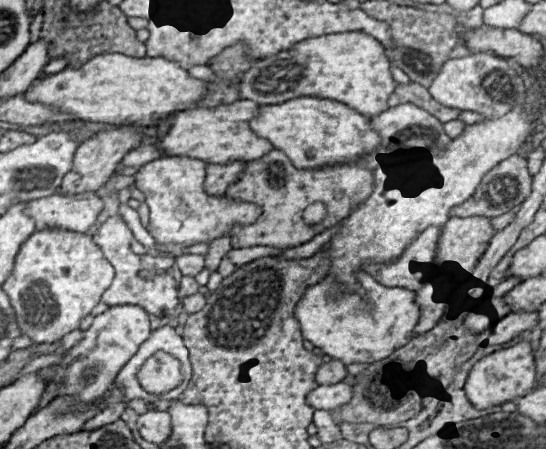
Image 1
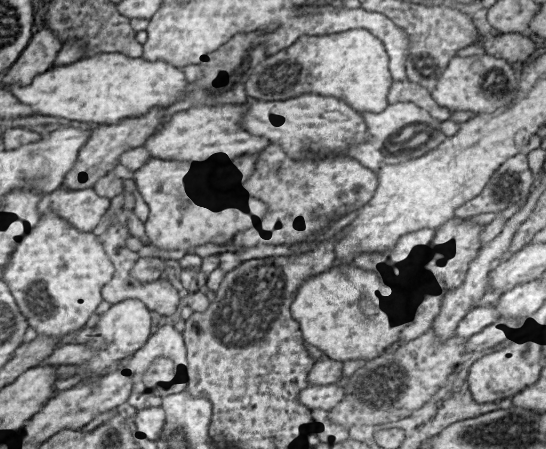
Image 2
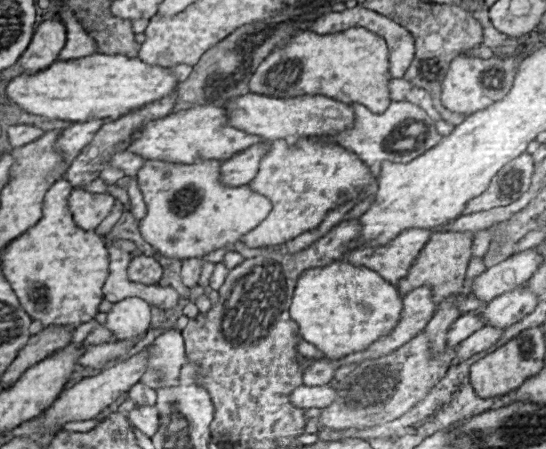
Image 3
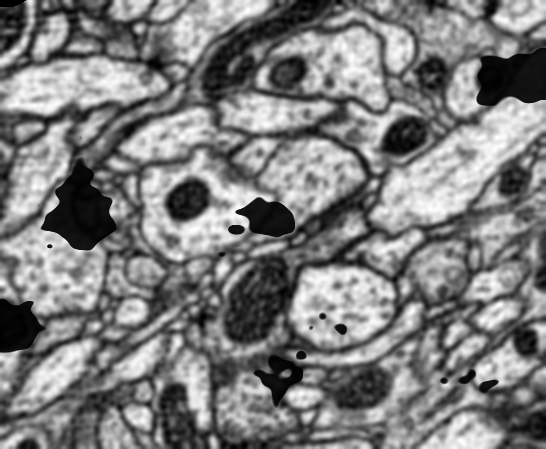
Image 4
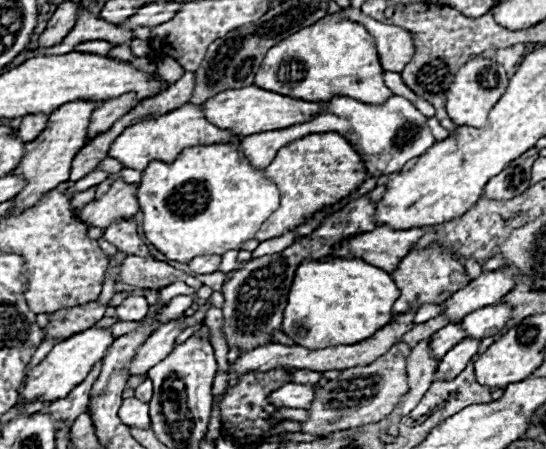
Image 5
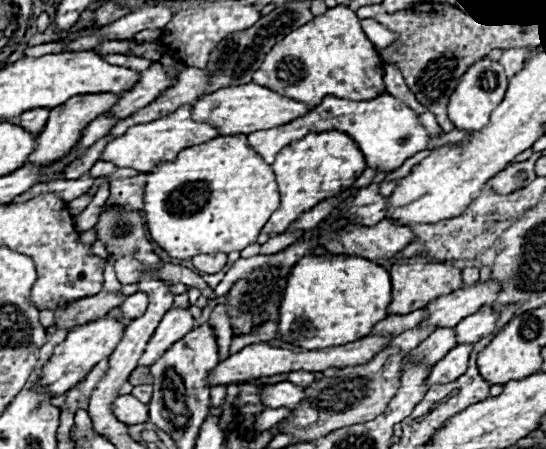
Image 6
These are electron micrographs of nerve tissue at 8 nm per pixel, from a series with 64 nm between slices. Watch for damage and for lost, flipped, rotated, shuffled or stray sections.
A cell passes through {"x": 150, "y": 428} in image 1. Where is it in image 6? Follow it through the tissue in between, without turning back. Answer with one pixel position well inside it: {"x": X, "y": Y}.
{"x": 128, "y": 409}

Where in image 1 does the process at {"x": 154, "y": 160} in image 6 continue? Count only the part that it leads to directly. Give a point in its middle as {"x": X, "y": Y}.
{"x": 217, "y": 135}

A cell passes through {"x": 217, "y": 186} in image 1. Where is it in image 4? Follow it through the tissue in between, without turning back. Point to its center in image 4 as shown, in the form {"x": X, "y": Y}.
{"x": 253, "y": 158}

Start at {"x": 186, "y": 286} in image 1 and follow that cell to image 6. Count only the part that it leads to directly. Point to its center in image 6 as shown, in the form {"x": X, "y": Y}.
{"x": 208, "y": 263}

